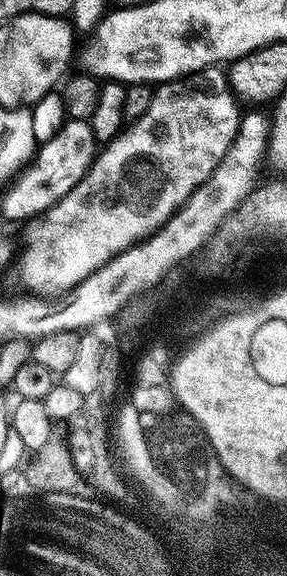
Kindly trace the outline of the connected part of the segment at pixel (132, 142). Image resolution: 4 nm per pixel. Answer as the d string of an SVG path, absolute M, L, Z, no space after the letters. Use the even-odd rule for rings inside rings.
M219 65L208 66L205 70L200 70L196 74L189 74L187 78L177 78L174 82L157 85L150 100L150 108L147 108L145 114L127 128L121 129L120 133L97 153L96 159L92 161L91 168L86 172L86 176L82 176L80 183L70 192L66 192L66 196L62 196L62 200L58 200L48 209L41 230L33 236L32 242L25 250L24 255L21 258L19 255L18 258L18 264L20 260L20 278L28 285L25 287L41 296L59 296L72 290L86 276L93 274L95 270L104 266L125 248L151 234L153 230L167 222L184 205L188 197L208 179L214 172L214 168L218 168L222 156L226 156L226 152L240 127L242 109L240 110L239 105L241 103L238 101L235 91L232 90L231 83L228 82L228 75Z

